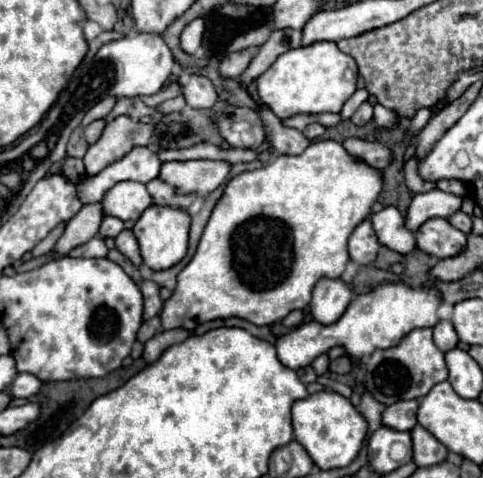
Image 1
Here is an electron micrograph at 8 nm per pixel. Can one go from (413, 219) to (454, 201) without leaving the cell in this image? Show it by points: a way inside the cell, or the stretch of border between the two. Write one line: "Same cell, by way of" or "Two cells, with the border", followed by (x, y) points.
Same cell, by way of (434, 199)

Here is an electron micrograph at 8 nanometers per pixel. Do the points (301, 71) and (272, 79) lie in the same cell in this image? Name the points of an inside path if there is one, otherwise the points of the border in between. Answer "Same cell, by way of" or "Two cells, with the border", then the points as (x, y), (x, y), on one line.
Same cell, by way of (281, 72)

